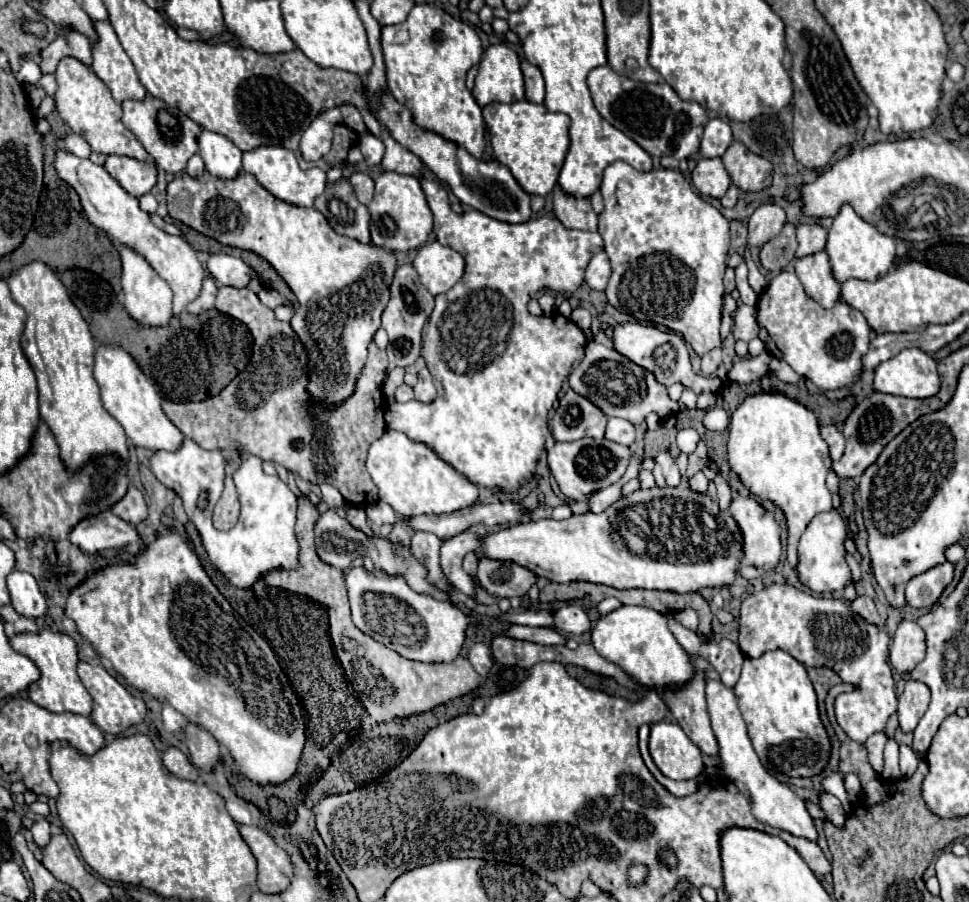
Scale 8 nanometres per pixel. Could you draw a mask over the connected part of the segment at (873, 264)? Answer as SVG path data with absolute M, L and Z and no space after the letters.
M842 205L840 213L834 217L834 223L828 231L828 243L826 243L826 251L830 255L830 263L832 263L832 273L836 277L836 281L846 281L846 279L864 279L864 281L874 281L882 275L886 275L886 271L890 269L890 265L894 263L896 257L896 239L878 231L872 223L864 221L852 205Z

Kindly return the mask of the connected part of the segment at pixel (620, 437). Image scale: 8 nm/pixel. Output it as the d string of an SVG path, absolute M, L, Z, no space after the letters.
M612 417L612 419L608 419L606 437L608 437L610 441L622 443L622 445L632 445L632 443L634 443L634 437L636 437L636 429L634 429L634 425L632 425L630 421Z

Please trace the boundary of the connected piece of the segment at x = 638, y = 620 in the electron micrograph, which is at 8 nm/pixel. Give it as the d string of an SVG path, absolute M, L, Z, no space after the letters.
M622 605L612 613L602 615L592 625L592 645L604 659L620 665L634 681L646 687L680 685L694 675L688 653L666 627L666 617L648 607Z

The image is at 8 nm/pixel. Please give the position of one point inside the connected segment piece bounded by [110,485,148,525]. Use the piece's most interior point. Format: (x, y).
(132, 508)

